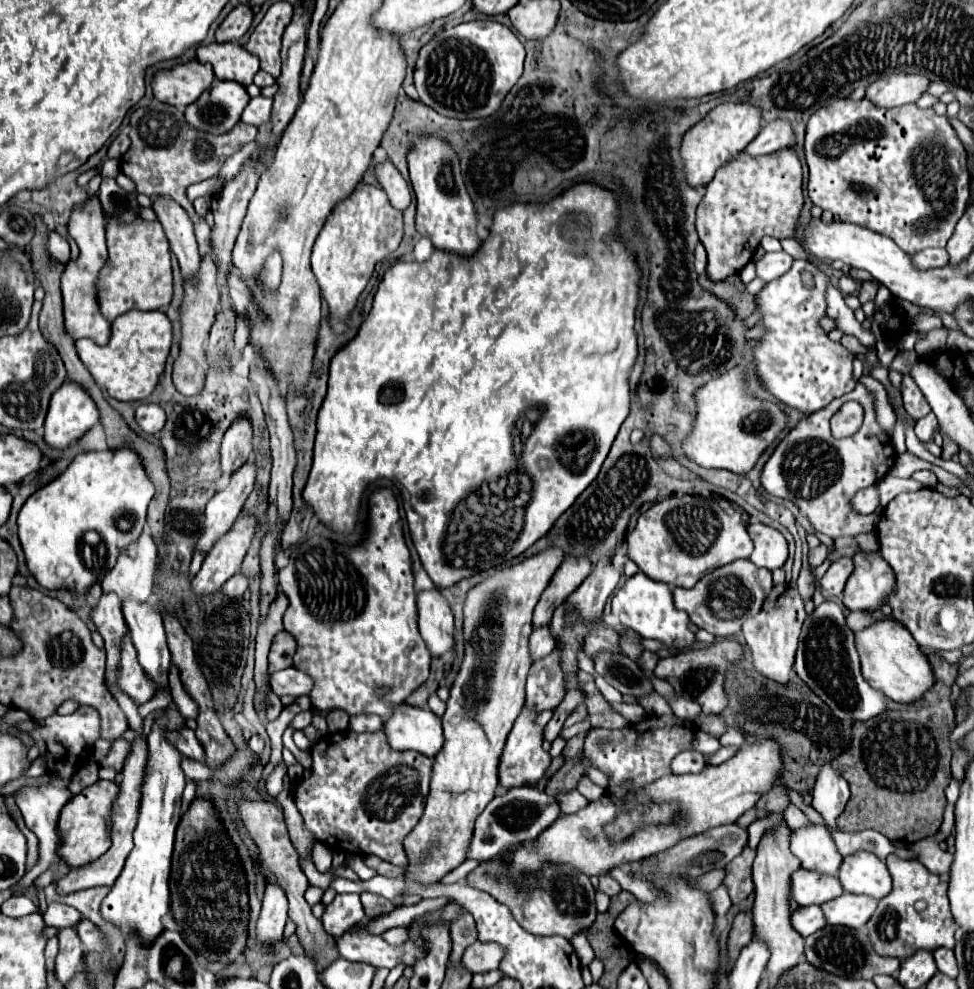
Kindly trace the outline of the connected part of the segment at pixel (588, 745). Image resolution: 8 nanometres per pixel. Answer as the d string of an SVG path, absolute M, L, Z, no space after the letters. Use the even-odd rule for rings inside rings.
M662 715L662 717L646 717L644 721L648 723L634 723L616 731L590 729L586 735L584 755L594 763L594 767L610 775L610 785L606 793L612 795L614 801L622 801L626 793L642 789L648 783L668 775L672 757L684 749L692 749L694 723L690 719L678 719L676 715ZM624 781L632 781L632 787L630 789L622 787Z

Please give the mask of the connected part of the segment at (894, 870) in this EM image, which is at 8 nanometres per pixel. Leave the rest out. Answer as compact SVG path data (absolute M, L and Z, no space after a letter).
M890 855L886 859L886 865L892 875L894 887L884 899L880 899L874 915L868 921L868 937L876 953L880 953L882 957L906 959L918 949L954 949L956 923L948 905L946 883L914 859L898 859L896 855Z

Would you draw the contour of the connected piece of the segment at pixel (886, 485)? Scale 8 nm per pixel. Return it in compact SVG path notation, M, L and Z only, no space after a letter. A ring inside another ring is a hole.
M886 475L882 481L878 481L878 499L880 499L880 507L886 507L896 495L904 493L904 491L918 491L924 485L916 483L914 479L896 479Z

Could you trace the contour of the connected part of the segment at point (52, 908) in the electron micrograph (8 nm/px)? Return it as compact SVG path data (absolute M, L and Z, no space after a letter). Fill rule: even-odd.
M48 903L48 909L42 917L44 917L46 925L56 927L56 929L74 927L82 919L82 915L76 909L68 907L68 905L62 905L62 903Z

